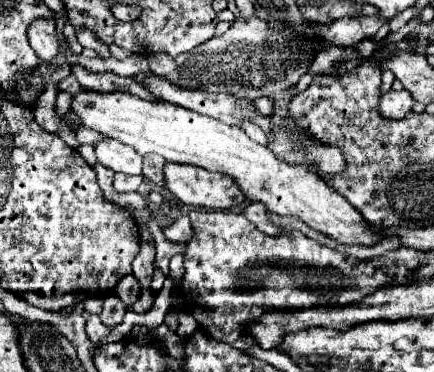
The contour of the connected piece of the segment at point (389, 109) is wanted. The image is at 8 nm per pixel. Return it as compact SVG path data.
M388 91L380 97L380 113L388 119L404 119L412 105L414 99L408 91Z

